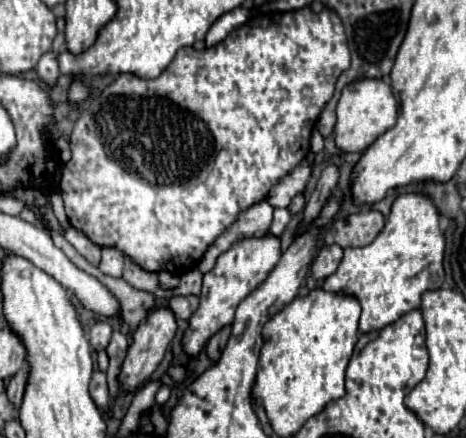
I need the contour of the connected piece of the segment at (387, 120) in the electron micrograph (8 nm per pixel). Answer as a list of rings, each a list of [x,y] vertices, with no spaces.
[[[356,80],[342,90],[342,96],[338,100],[334,142],[342,152],[364,152],[382,132],[390,130],[396,124],[396,114],[398,102],[386,80]]]

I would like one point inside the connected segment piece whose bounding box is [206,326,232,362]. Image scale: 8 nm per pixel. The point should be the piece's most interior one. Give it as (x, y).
(216, 344)

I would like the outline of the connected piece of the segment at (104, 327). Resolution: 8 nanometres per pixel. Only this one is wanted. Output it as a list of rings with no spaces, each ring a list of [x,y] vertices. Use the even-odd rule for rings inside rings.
[[[96,322],[92,328],[90,328],[90,346],[94,348],[94,352],[100,352],[100,350],[106,350],[108,342],[110,342],[110,336],[112,336],[112,328],[108,322]]]

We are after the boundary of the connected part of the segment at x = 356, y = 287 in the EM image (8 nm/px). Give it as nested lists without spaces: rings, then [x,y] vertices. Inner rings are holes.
[[[404,194],[392,204],[386,226],[372,244],[362,248],[344,248],[338,270],[322,282],[322,290],[354,296],[360,302],[360,334],[380,330],[406,312],[420,308],[422,292],[438,290],[442,286],[444,234],[438,220],[438,212],[430,198],[420,194]]]

